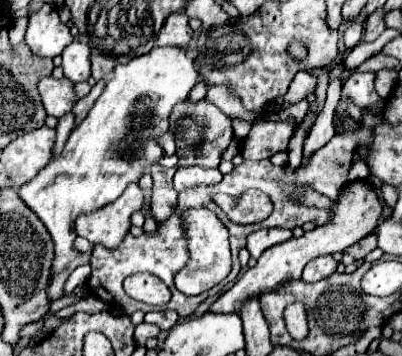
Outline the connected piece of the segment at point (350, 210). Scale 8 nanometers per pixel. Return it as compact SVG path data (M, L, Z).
M353 181L353 183L347 183L345 189L341 191L339 199L337 201L331 201L331 199L325 199L324 195L317 193L310 187L295 187L296 191L299 191L299 198L307 198L307 204L309 206L321 207L321 209L329 209L331 211L331 217L327 223L315 227L313 231L309 233L303 233L303 237L299 239L289 239L281 245L275 245L275 247L269 247L259 259L257 259L257 265L253 269L247 269L241 279L229 289L225 291L213 305L211 305L211 311L215 313L239 313L241 311L241 305L245 303L247 297L251 295L259 295L263 293L265 289L275 289L277 285L285 283L285 281L291 281L291 279L299 279L301 277L301 271L303 267L319 257L319 255L329 255L329 253L343 253L349 245L361 241L363 237L375 233L375 229L379 227L379 223L383 221L383 205L381 201L377 199L371 183L367 181Z

